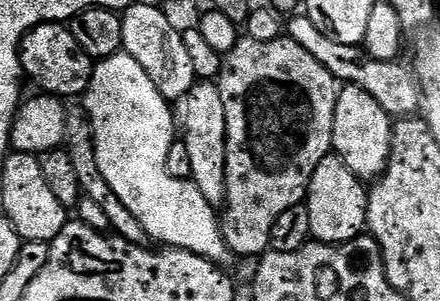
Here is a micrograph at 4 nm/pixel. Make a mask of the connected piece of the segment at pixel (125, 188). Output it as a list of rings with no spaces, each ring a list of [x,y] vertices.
[[[124,51],[101,58],[95,64],[90,86],[86,88],[85,101],[84,113],[90,128],[94,130],[96,163],[100,167],[100,175],[104,175],[104,179],[108,179],[108,187],[120,195],[120,203],[124,203],[124,207],[136,215],[147,238],[151,242],[158,241],[154,243],[162,247],[192,251],[214,265],[229,266],[232,254],[222,234],[215,206],[210,205],[204,195],[200,195],[200,187],[196,187],[193,181],[172,179],[172,175],[168,175],[168,151],[176,140],[176,113],[171,102],[160,95],[160,91],[156,91],[156,83],[148,79],[148,71],[144,71],[144,67],[140,67],[140,63],[136,63],[136,59]]]

